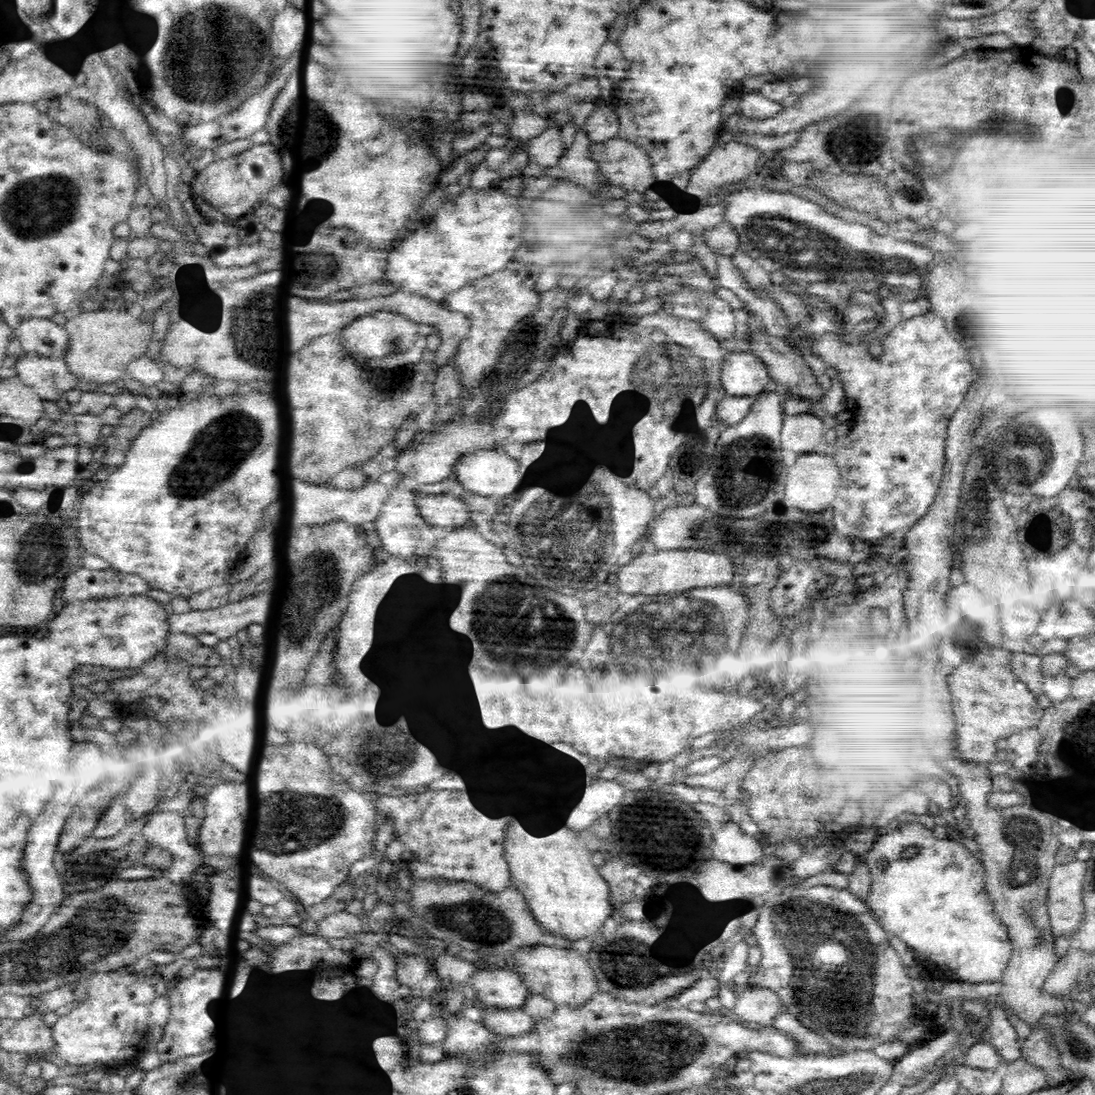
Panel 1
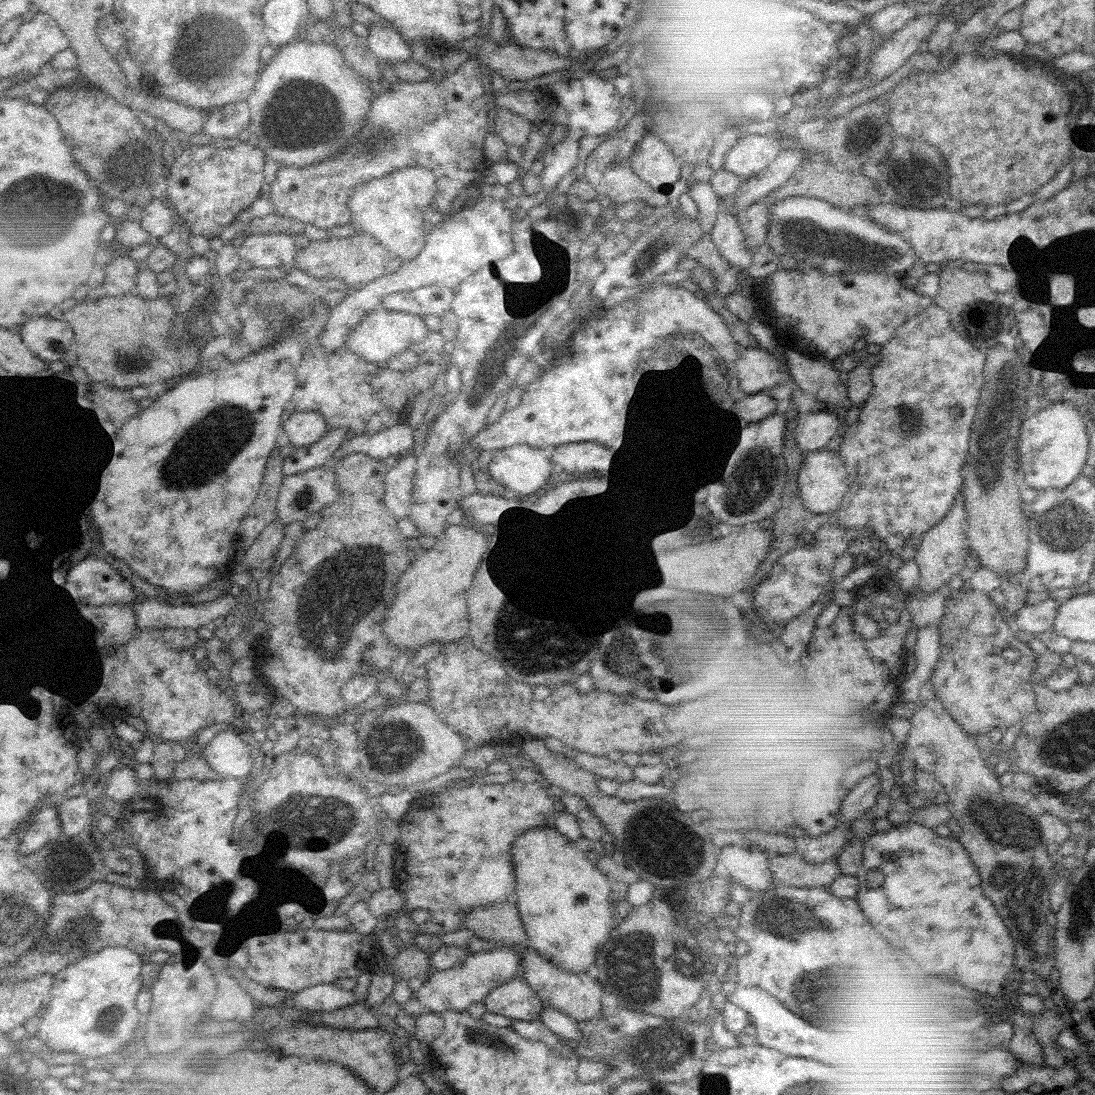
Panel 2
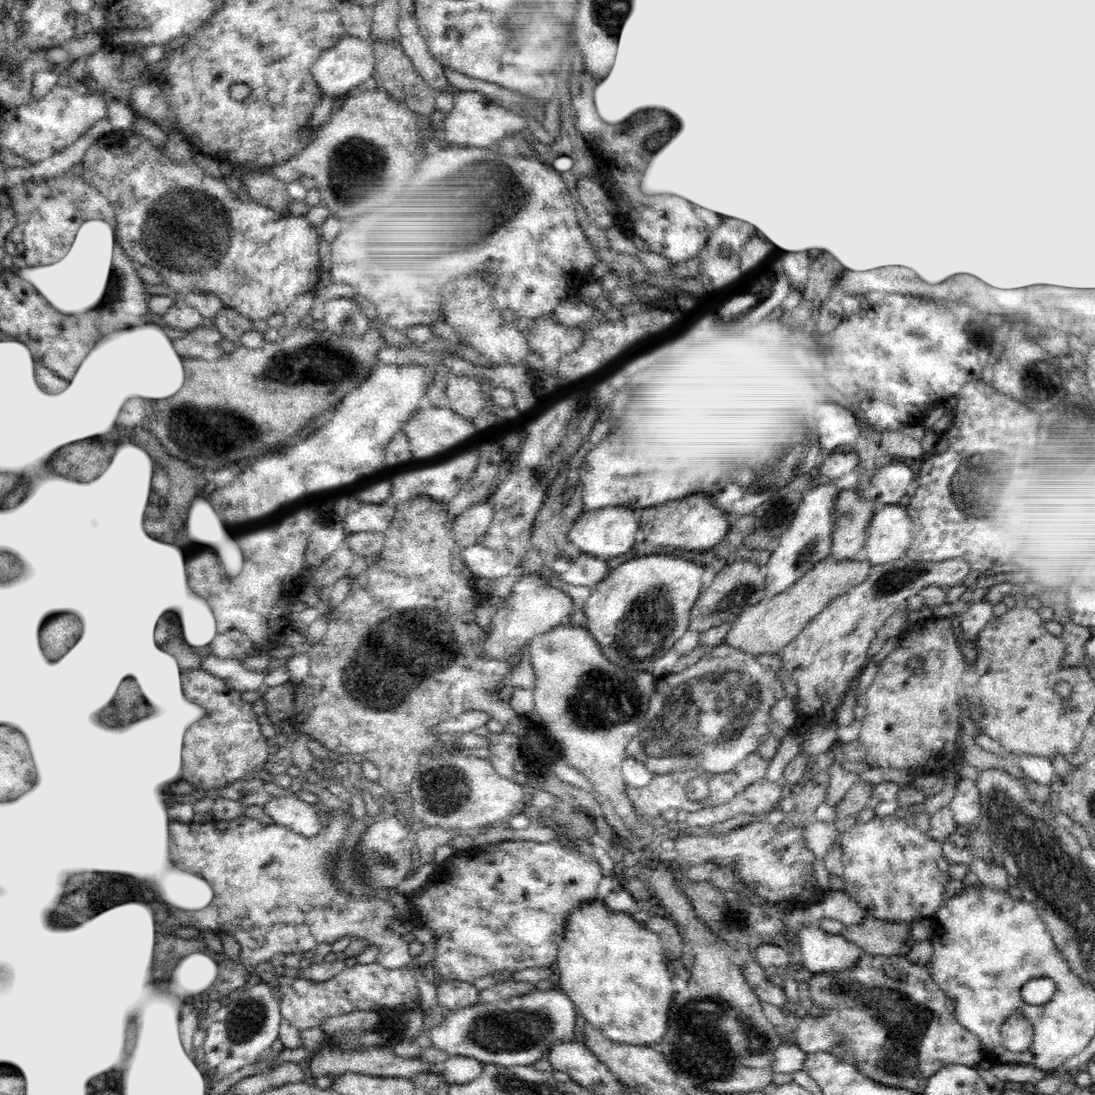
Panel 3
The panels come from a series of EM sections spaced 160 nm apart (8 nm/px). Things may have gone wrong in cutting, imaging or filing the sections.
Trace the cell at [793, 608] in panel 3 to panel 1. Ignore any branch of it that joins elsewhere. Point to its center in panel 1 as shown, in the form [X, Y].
[667, 572]

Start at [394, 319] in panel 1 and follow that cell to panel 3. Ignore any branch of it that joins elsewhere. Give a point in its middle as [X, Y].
[438, 435]

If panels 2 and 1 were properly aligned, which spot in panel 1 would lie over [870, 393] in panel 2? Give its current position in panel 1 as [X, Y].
[857, 395]

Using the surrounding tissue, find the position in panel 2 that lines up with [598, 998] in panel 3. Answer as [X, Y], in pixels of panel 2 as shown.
[550, 942]

